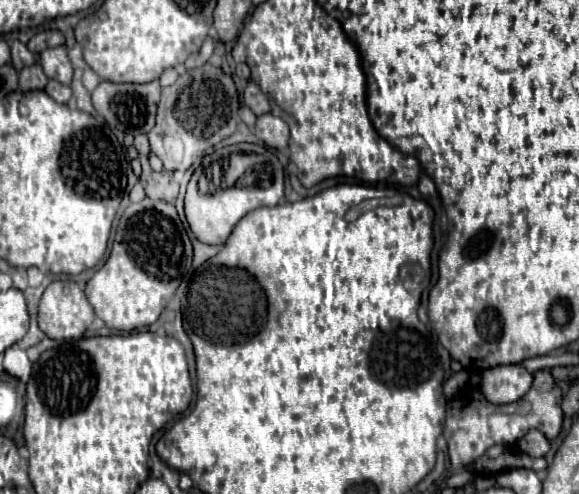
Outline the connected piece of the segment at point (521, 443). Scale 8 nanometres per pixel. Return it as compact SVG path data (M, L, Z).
M540 430L528 432L528 436L524 436L524 440L518 440L516 446L522 452L528 452L530 456L536 456L536 458L546 456L546 452L550 450L550 442L548 442L548 438Z

